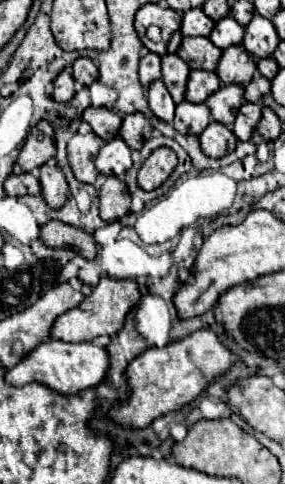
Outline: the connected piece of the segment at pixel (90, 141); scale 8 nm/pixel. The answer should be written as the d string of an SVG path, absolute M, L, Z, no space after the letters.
M76 133L68 141L68 161L78 181L82 183L94 183L98 177L98 169L94 167L96 155L102 147L102 139L94 133Z

